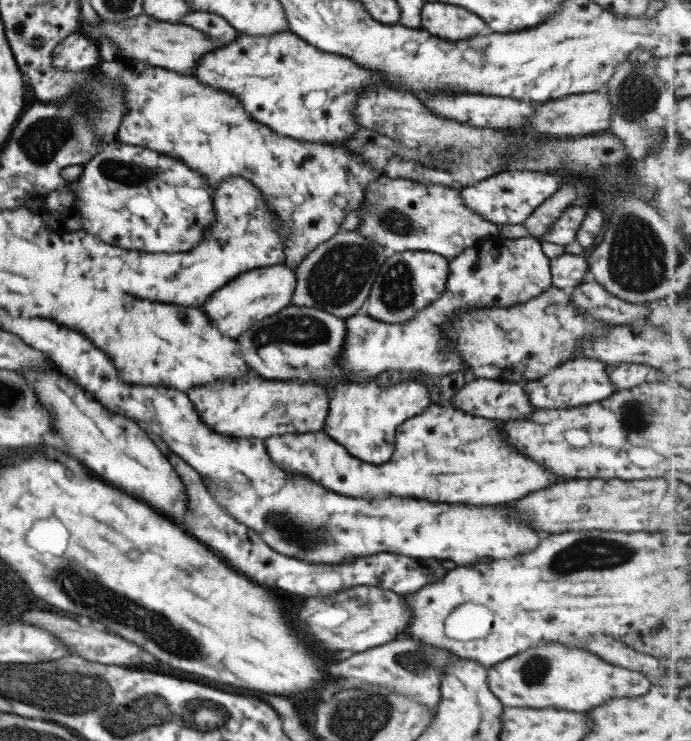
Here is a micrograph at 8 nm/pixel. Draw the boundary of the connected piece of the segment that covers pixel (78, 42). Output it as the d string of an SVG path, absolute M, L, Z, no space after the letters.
M81 30L57 43L52 52L51 67L59 71L81 72L99 64L98 45Z

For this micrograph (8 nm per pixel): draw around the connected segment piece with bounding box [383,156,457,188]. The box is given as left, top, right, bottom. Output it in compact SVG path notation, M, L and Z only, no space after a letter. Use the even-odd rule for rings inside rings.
M392 156L385 165L383 174L394 179L411 179L419 184L442 184L454 188L457 182L445 170L424 167L412 160Z

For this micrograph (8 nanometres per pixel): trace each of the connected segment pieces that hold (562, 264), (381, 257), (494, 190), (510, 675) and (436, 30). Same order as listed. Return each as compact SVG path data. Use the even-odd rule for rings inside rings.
M564 252L561 256L548 259L548 263L551 285L555 288L570 290L588 278L588 264L581 254Z
M338 231L335 236L318 244L294 268L295 288L291 305L322 309L340 319L360 313L368 298L372 282L385 262L385 247L379 246L355 231Z
M505 170L488 176L479 182L460 188L462 203L479 216L493 224L521 225L524 220L547 198L559 188L570 182L559 185L565 174L545 173L527 170ZM559 186L559 188L557 188Z
M558 642L538 644L497 662L487 671L486 683L488 689L495 695L503 706L511 708L557 708L557 710L571 710L571 712L585 712L593 706L609 698L623 698L623 696L641 696L647 694L649 682L639 672L627 672L625 668L613 666L607 661L597 658L596 654L587 652L579 647L567 647Z
M426 2L421 8L419 18L421 30L448 41L491 33L479 16L451 4Z

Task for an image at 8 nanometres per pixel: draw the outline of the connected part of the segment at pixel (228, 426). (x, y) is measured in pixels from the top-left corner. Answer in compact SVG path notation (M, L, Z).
M251 374L233 382L214 380L194 386L185 393L195 412L213 432L234 438L263 438L284 433L284 425L292 424L297 432L321 431L328 409L328 396L338 378L308 380L299 386L297 380L269 380Z

